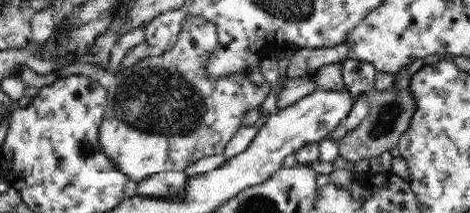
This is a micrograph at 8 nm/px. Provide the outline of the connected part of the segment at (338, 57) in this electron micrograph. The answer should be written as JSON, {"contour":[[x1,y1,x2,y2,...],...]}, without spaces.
{"contour":[[346,42,329,49,299,49,289,59,287,74,284,75,284,78,312,76,319,67,325,66,325,64,341,63,344,60,349,60]]}

